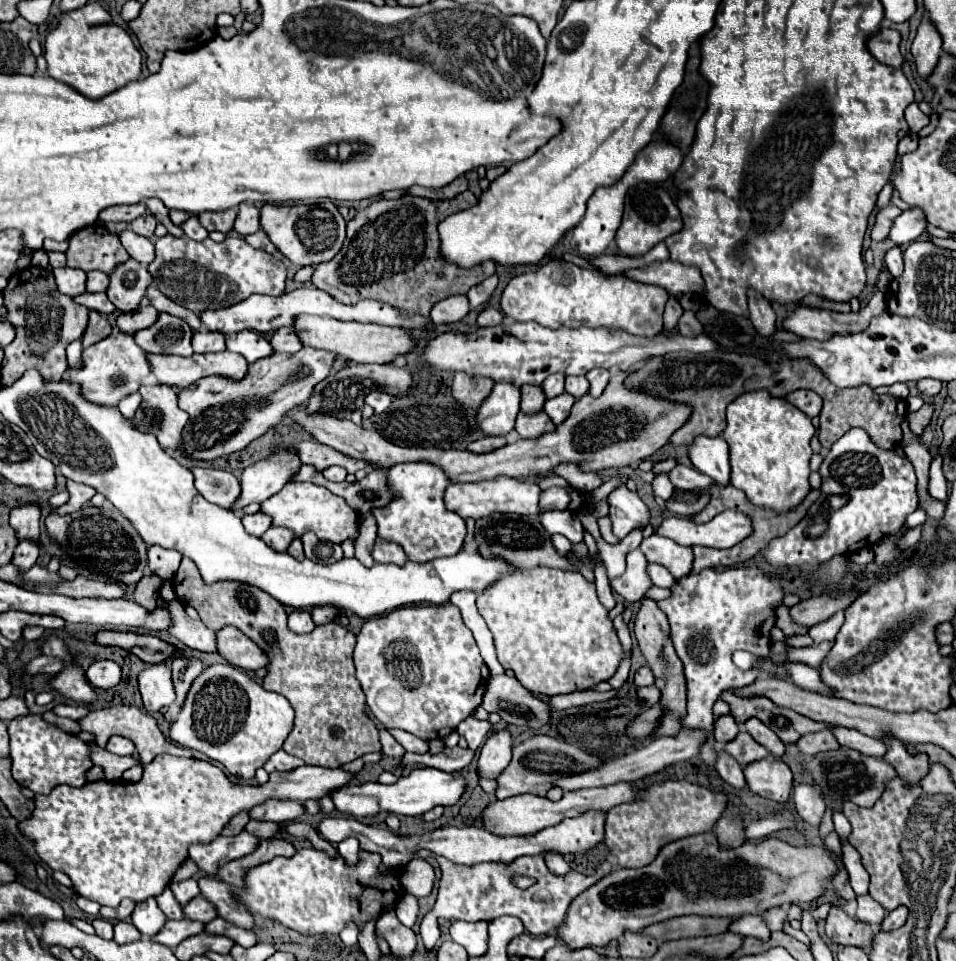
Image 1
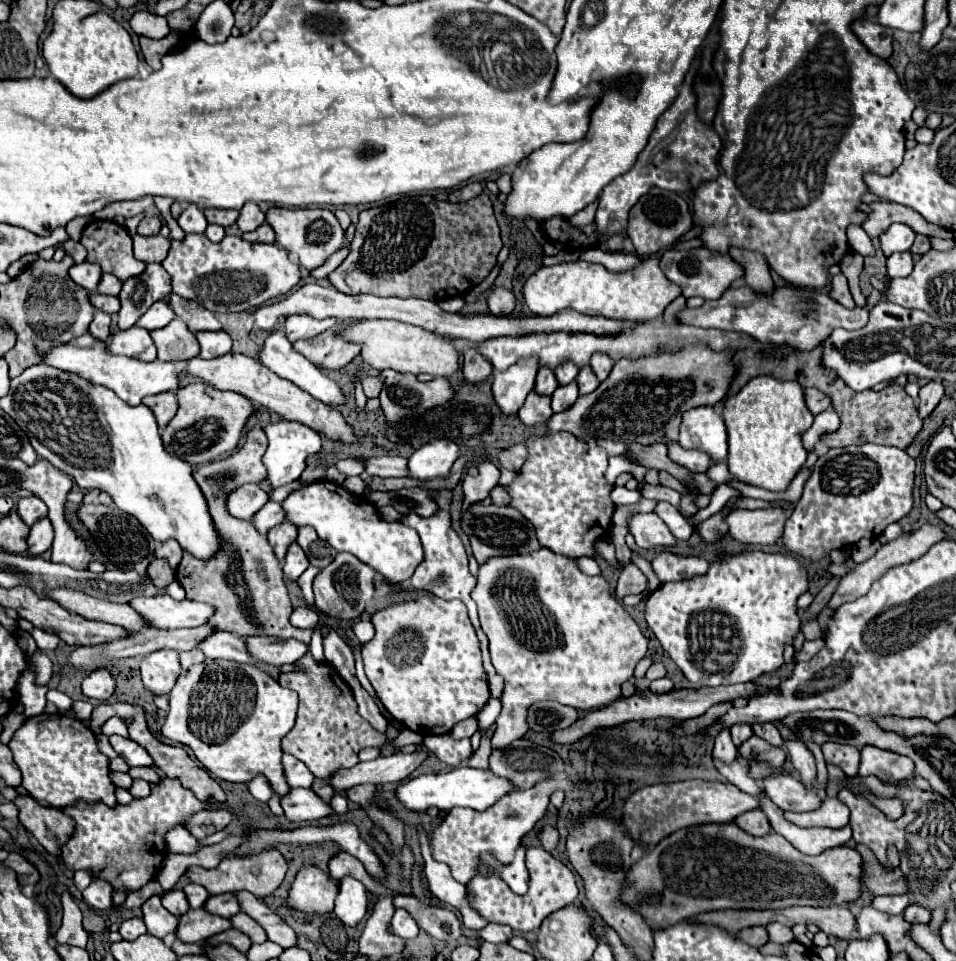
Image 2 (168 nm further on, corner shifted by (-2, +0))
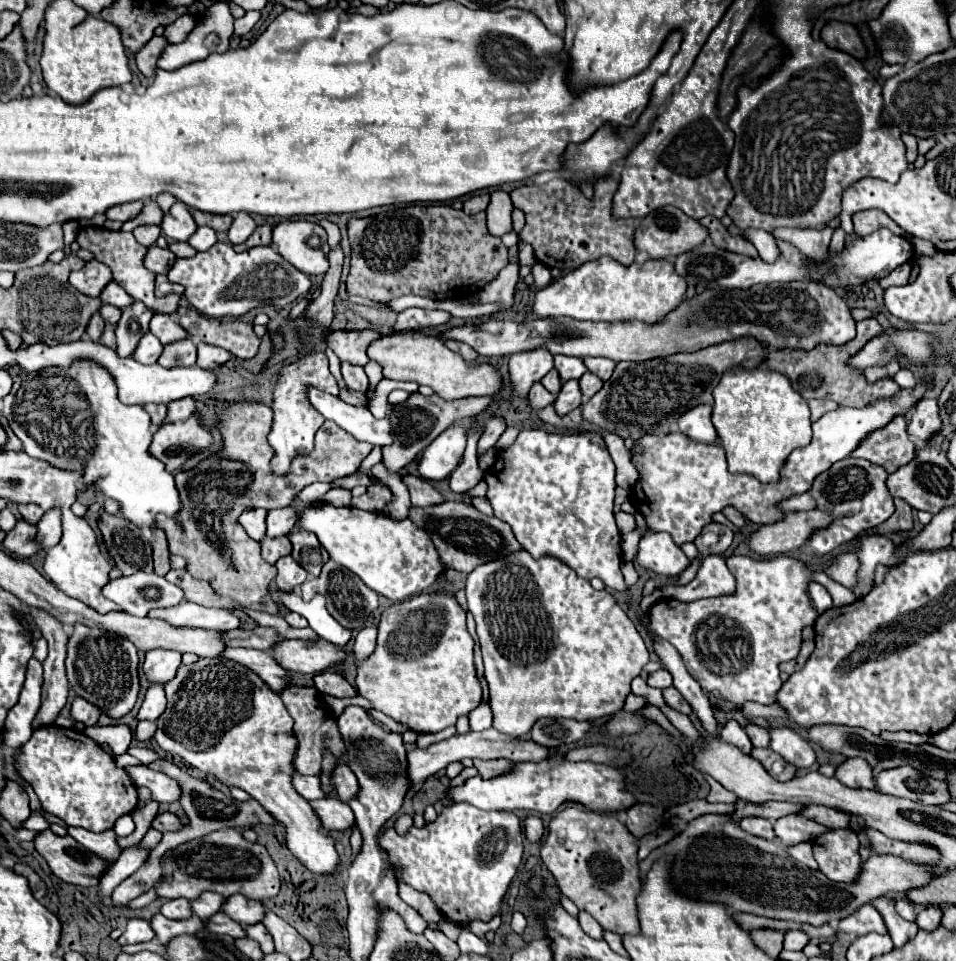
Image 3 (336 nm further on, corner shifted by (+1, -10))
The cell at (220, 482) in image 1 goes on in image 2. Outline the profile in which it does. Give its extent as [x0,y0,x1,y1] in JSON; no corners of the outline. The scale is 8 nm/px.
[227,485,269,519]

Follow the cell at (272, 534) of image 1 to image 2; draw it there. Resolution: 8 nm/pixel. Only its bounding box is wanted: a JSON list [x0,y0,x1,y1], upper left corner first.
[267,521,297,561]

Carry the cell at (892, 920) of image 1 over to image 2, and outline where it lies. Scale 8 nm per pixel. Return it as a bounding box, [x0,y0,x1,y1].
[905,905,931,923]

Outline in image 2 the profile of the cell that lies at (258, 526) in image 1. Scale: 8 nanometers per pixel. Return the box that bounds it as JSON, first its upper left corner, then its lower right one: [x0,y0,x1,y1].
[253,501,285,535]

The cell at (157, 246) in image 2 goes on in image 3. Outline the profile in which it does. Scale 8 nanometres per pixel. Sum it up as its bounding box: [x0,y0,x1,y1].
[144,245,176,273]

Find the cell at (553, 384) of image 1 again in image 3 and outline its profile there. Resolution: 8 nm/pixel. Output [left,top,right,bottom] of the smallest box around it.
[554,355,586,383]

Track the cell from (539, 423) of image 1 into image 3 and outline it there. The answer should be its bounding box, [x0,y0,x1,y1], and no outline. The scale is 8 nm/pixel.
[528,383,556,411]

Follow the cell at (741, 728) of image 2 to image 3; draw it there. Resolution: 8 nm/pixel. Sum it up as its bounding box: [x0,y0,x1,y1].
[720,721,752,753]

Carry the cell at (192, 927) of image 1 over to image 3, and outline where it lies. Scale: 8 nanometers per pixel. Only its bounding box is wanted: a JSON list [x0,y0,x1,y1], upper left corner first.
[206,913,244,939]

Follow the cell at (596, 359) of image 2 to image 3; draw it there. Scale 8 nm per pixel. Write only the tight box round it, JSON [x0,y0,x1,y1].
[584,357,616,381]

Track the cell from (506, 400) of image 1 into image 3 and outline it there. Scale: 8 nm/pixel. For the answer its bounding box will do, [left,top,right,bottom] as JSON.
[508,349,554,399]

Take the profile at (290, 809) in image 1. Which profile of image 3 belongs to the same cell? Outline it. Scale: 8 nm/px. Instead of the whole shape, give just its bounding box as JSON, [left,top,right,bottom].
[310,797,354,831]

